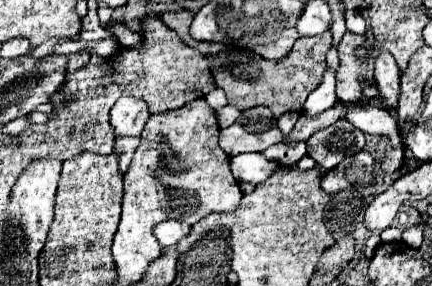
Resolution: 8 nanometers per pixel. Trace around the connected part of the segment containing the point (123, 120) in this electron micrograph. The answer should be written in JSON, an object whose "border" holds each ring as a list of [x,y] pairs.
{"border":[[[120,98],[112,106],[110,122],[116,136],[140,136],[150,118],[148,104],[140,98]]]}

